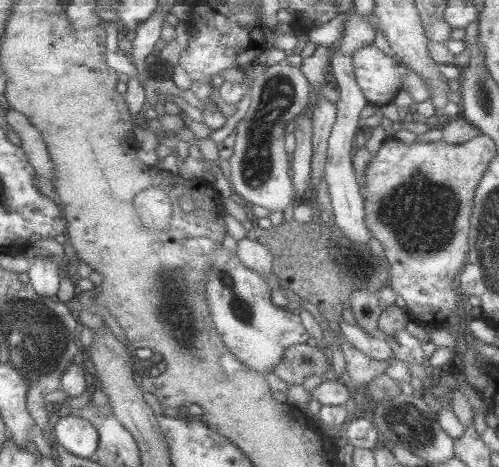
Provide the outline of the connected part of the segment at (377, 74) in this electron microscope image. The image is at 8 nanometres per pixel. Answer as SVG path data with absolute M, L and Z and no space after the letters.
M373 43L360 48L351 62L356 82L369 104L393 103L403 88L403 65L397 58L387 56Z

